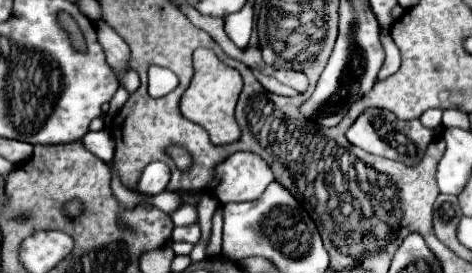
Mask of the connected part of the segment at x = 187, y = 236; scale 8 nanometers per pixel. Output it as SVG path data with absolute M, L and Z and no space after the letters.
M197 223L189 226L175 227L171 234L174 242L188 242L195 244L201 236L201 231Z

